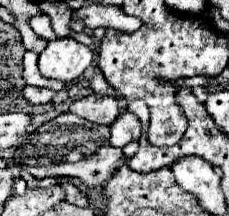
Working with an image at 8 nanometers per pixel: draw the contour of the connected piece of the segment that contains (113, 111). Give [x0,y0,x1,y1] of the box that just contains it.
[70,94,120,126]

